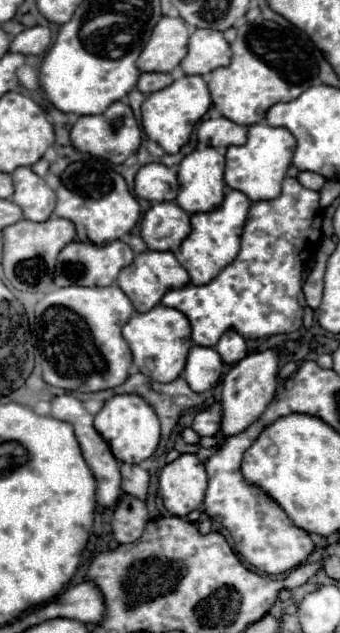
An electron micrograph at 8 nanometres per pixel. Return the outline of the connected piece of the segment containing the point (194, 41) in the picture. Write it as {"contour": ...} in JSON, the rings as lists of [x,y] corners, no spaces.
{"contour":[[[197,29],[189,37],[189,53],[181,61],[185,75],[207,75],[231,61],[231,49],[221,31]]]}

